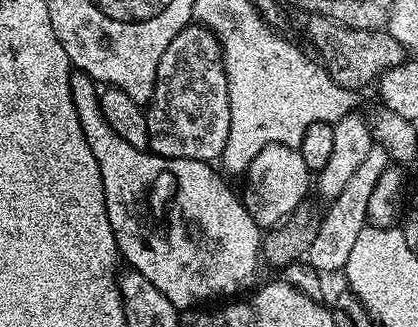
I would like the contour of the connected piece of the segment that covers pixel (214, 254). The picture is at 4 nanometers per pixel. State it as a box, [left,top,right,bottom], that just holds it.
[70,71,263,311]

